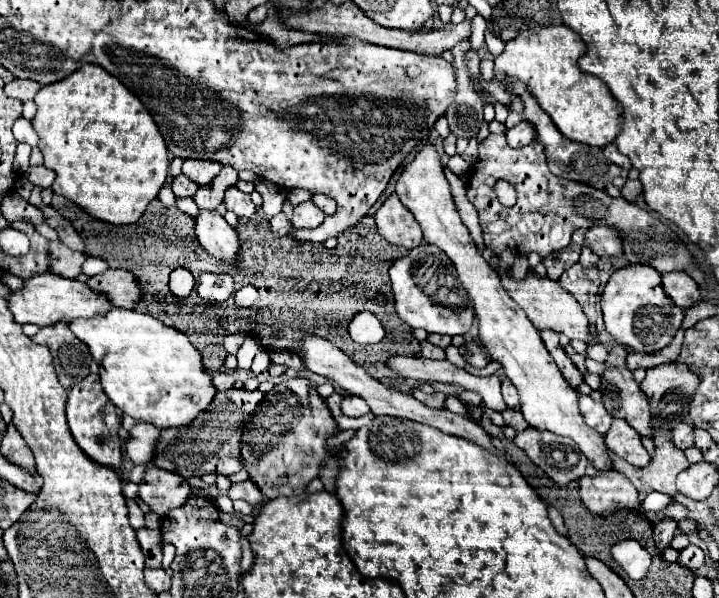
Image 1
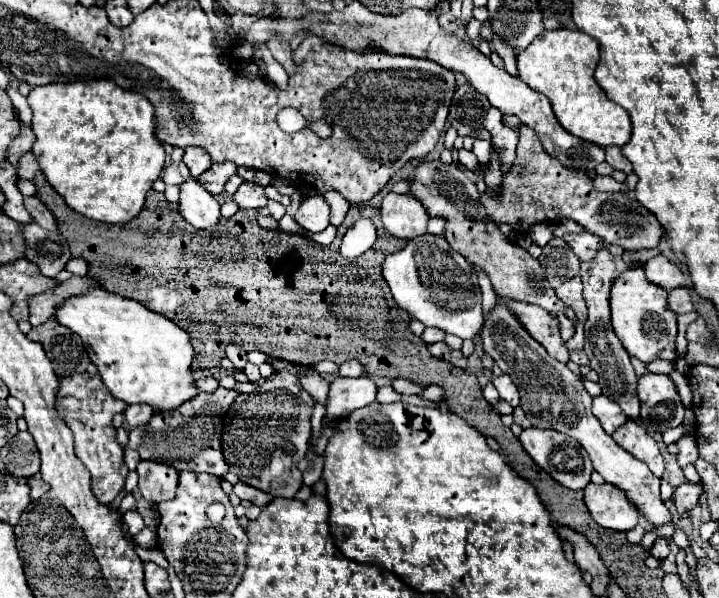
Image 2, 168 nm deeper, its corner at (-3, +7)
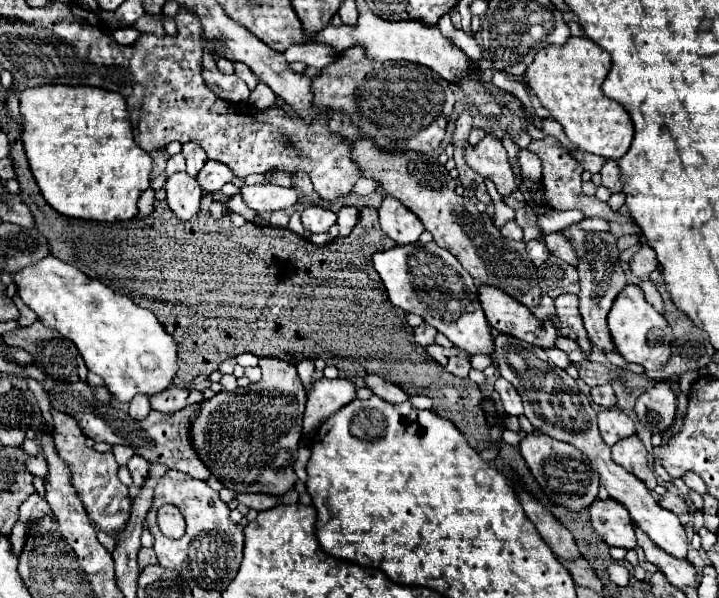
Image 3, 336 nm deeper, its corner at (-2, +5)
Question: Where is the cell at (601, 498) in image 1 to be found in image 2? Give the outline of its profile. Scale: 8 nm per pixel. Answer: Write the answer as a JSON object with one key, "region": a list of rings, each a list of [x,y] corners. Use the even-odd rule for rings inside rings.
{"region":[[[588,484],[588,488],[584,488],[584,502],[594,522],[606,530],[628,532],[638,524],[640,514],[612,484]]]}

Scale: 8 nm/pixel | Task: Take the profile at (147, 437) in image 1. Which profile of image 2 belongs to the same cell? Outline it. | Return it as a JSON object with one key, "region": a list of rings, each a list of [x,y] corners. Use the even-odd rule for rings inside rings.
{"region":[[[132,404],[126,408],[124,416],[128,420],[128,426],[140,426],[140,424],[146,424],[154,414],[154,408],[148,406],[148,404]]]}

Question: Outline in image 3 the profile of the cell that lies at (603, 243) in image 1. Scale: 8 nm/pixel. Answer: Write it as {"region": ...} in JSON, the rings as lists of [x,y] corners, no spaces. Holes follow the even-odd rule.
{"region":[[[561,232],[547,234],[547,236],[545,236],[545,244],[547,244],[547,248],[549,248],[549,252],[551,252],[551,254],[559,256],[559,258],[561,258],[561,260],[565,260],[567,264],[577,266],[579,258],[577,258],[577,254],[575,254],[575,248],[571,246],[571,240],[569,240],[569,238],[565,238]]]}

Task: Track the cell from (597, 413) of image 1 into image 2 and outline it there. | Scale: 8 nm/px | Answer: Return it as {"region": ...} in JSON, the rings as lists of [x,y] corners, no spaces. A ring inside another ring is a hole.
{"region":[[[606,396],[594,398],[592,412],[600,420],[606,434],[612,434],[616,428],[620,428],[620,426],[624,426],[628,422],[628,416],[620,410],[620,406],[616,402],[608,400]]]}

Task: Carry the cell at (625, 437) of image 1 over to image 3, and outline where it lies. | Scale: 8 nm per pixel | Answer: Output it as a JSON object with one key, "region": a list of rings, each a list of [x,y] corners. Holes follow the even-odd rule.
{"region":[[[637,434],[627,436],[627,438],[619,440],[615,446],[611,446],[611,456],[617,464],[621,464],[631,474],[641,478],[649,490],[653,490],[657,486],[657,476],[651,472],[651,468],[647,464],[647,448],[643,446],[643,442],[639,440]]]}

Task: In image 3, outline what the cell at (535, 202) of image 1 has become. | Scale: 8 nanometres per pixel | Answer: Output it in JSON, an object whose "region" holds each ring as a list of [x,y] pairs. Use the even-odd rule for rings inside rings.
{"region":[[[547,136],[547,138],[541,138],[541,140],[531,140],[527,148],[531,152],[535,152],[543,162],[541,184],[543,184],[545,200],[547,200],[549,208],[555,208],[555,210],[581,210],[583,216],[587,216],[587,218],[605,218],[609,222],[609,232],[615,238],[621,238],[621,236],[637,236],[637,238],[641,238],[641,230],[635,226],[633,218],[623,216],[621,212],[615,212],[607,202],[601,202],[597,198],[589,198],[589,196],[583,194],[583,190],[581,190],[583,166],[575,158],[571,158],[567,154],[567,150],[563,150],[563,146],[561,146],[561,142],[557,138]]]}

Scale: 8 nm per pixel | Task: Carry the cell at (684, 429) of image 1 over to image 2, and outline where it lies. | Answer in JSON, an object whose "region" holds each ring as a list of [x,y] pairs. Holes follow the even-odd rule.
{"region":[[[682,436],[678,442],[680,454],[678,454],[678,464],[680,468],[686,468],[688,464],[696,462],[696,440],[692,440],[692,436]]]}

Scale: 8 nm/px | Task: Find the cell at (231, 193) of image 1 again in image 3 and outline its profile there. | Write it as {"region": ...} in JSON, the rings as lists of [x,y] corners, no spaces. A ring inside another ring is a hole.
{"region":[[[255,184],[241,188],[245,204],[257,214],[275,212],[275,210],[291,210],[299,198],[295,188],[283,188],[275,184]]]}

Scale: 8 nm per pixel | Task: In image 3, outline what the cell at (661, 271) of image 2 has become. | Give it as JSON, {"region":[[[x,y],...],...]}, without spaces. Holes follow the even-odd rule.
{"region":[[[643,244],[643,248],[631,258],[629,268],[631,268],[631,272],[633,272],[637,278],[647,280],[649,274],[659,268],[659,262],[657,262],[657,258],[655,258],[655,250],[651,250],[651,246]]]}

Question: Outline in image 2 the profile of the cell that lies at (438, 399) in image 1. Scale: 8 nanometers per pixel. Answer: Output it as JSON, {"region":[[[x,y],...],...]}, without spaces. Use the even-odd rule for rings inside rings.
{"region":[[[392,380],[392,388],[402,394],[402,396],[410,396],[410,394],[418,394],[422,390],[422,386],[418,384],[412,384],[408,380]]]}

